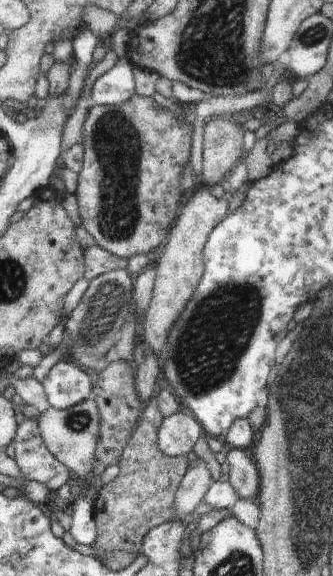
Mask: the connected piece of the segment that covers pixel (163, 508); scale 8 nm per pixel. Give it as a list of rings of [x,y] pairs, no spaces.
[[[156,393],[144,404],[140,420],[120,457],[120,473],[110,483],[102,486],[93,503],[96,523],[96,541],[92,549],[106,555],[112,551],[128,551],[139,556],[142,539],[148,531],[161,524],[173,521],[172,507],[174,495],[179,489],[188,468],[188,457],[168,457],[160,452],[157,432],[162,423],[162,413],[158,411]]]

